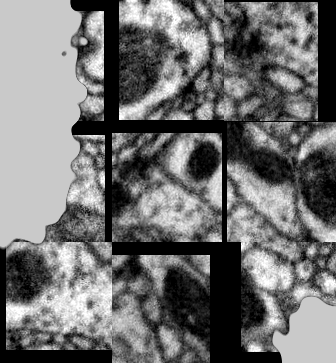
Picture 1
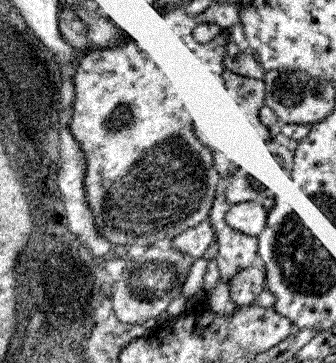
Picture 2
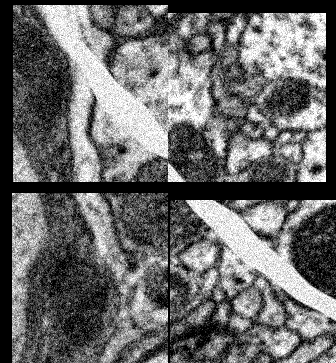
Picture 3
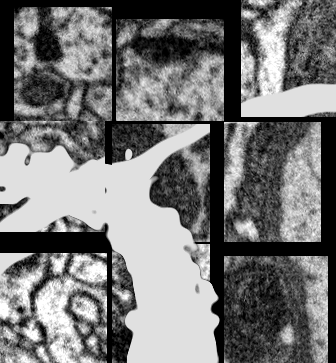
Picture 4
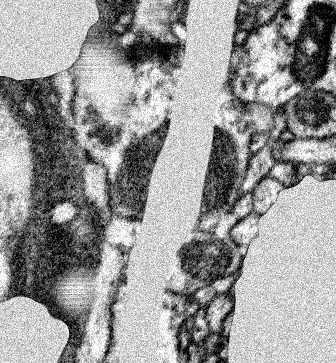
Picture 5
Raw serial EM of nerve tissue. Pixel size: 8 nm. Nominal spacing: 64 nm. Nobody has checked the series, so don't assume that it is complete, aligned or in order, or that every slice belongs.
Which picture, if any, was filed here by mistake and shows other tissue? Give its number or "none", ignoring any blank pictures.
1

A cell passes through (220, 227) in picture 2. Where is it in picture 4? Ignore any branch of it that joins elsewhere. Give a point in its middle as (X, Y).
(86, 268)

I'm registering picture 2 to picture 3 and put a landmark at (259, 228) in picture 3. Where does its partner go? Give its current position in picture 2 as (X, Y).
(241, 225)

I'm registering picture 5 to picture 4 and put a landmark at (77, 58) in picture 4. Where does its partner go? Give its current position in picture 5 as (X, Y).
(278, 75)

